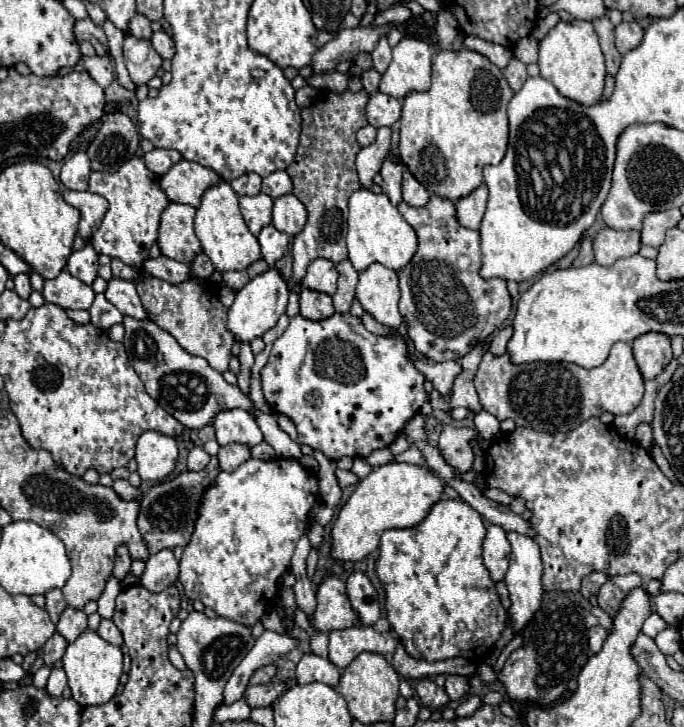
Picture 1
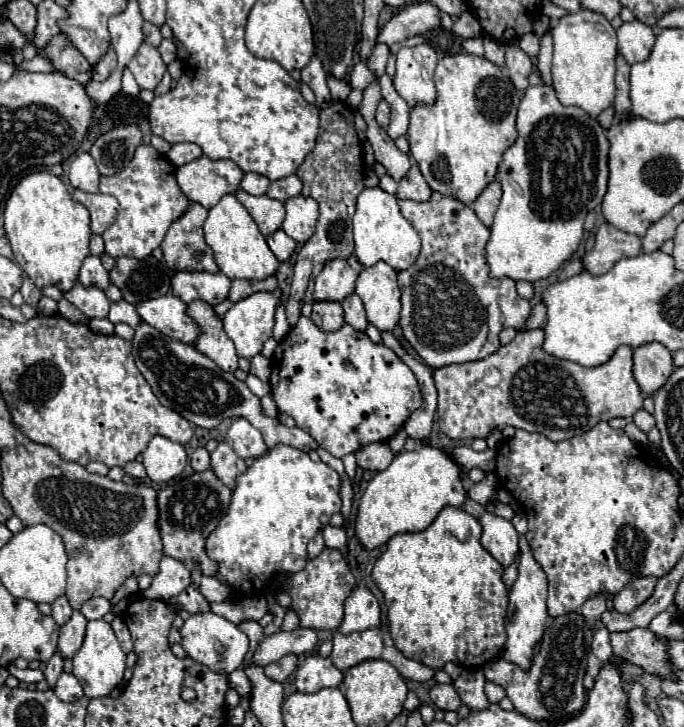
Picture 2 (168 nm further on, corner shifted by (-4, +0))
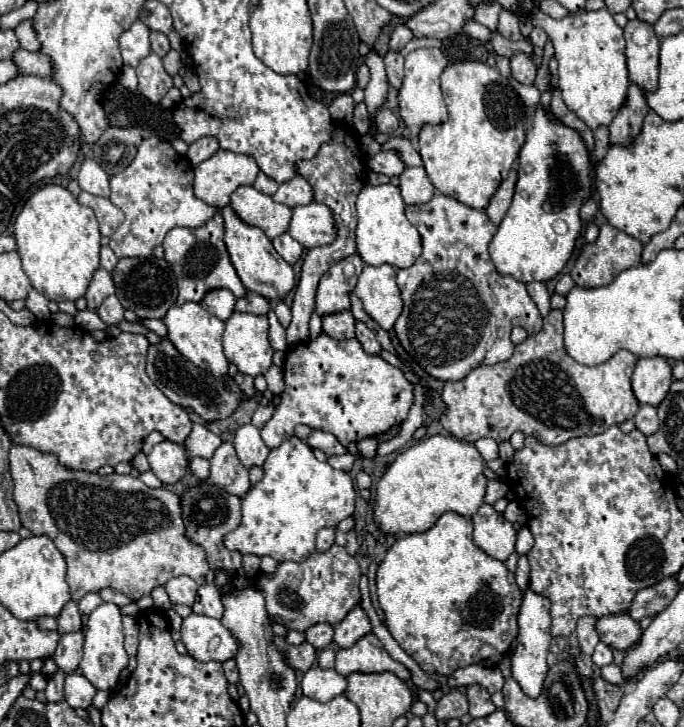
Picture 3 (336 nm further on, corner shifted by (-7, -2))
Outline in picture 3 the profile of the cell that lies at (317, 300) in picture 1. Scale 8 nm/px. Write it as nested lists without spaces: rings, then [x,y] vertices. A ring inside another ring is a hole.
[[[341,311],[323,317],[323,333],[333,339],[353,339],[355,337],[355,319],[351,311]]]

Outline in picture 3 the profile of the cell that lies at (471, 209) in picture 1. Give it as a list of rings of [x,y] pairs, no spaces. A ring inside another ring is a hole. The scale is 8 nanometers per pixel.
[[[517,167],[511,169],[509,177],[499,185],[499,189],[495,191],[495,195],[491,197],[491,201],[489,201],[487,209],[485,209],[485,213],[489,215],[489,219],[491,219],[495,225],[501,223],[501,219],[505,217],[505,213],[507,213],[511,201],[513,201],[515,183],[517,183]]]

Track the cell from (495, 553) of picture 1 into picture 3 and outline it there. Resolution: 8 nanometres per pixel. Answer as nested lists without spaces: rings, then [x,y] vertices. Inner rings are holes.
[[[483,503],[479,511],[471,517],[475,543],[493,559],[505,561],[515,551],[515,529],[513,525],[493,509],[493,505]]]

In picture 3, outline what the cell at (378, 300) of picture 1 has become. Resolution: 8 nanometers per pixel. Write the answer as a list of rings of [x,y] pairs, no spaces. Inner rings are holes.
[[[365,265],[355,285],[355,295],[361,299],[367,315],[379,323],[381,329],[393,329],[401,315],[403,301],[395,283],[397,269],[391,265]]]

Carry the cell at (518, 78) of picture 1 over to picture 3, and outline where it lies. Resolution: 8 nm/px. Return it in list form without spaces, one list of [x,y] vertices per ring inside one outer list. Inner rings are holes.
[[[517,53],[517,55],[511,57],[511,75],[513,75],[519,83],[523,83],[523,85],[533,85],[535,73],[537,73],[537,67],[535,67],[535,63],[531,61],[529,55]]]

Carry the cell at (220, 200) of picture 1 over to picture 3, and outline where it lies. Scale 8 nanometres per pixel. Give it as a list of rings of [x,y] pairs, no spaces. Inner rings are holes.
[[[225,207],[221,213],[223,213],[223,219],[225,219],[225,245],[227,245],[227,251],[231,255],[233,267],[237,269],[239,279],[243,281],[243,285],[249,291],[257,291],[257,295],[265,295],[265,299],[269,299],[271,305],[277,305],[279,301],[283,301],[283,297],[295,285],[293,267],[273,249],[271,241],[267,239],[267,235],[261,229],[245,225],[233,213],[231,207]]]

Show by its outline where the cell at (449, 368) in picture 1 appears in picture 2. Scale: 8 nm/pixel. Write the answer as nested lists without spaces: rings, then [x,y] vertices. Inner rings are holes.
[[[542,329],[518,331],[508,345],[500,347],[490,357],[436,369],[434,381],[438,389],[440,431],[452,439],[470,439],[470,437],[476,439],[476,437],[486,437],[494,427],[504,429],[506,425],[512,425],[516,429],[542,433],[552,441],[564,441],[592,429],[600,421],[608,421],[612,417],[630,419],[636,411],[642,409],[642,401],[644,401],[642,391],[632,373],[632,347],[620,345],[608,363],[598,367],[582,367],[578,363],[564,361],[544,353],[540,347],[542,339],[544,339]],[[488,369],[496,369],[500,373],[500,383],[494,387],[484,383],[484,373]]]

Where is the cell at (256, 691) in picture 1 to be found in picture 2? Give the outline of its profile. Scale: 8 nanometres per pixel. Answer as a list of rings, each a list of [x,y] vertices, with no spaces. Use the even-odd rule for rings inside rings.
[[[240,667],[240,669],[236,669],[234,673],[230,673],[228,683],[230,683],[236,691],[238,691],[238,695],[240,695],[240,697],[250,699],[250,693],[252,693],[252,683],[250,683],[250,679],[246,677],[246,673],[244,673],[244,669],[242,669],[242,667]]]

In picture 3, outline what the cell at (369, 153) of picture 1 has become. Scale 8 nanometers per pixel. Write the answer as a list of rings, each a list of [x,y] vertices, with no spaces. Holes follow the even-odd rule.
[[[389,51],[385,55],[385,69],[387,69],[387,79],[389,83],[399,89],[401,81],[403,81],[403,55],[399,51]]]

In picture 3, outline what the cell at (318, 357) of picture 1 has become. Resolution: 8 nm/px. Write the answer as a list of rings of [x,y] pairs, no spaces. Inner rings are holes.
[[[321,333],[313,341],[293,345],[287,351],[283,369],[285,391],[281,403],[261,429],[269,449],[293,437],[293,429],[299,423],[333,433],[347,447],[359,439],[385,433],[395,423],[403,423],[413,405],[413,385],[405,379],[403,371],[377,355],[365,353],[357,339],[337,341]]]

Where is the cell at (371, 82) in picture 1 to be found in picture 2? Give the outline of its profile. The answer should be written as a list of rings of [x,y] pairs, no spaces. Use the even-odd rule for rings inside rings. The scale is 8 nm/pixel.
[[[358,61],[358,63],[354,65],[352,73],[350,73],[350,85],[352,85],[354,89],[366,89],[372,81],[376,81],[374,73],[372,73],[362,61]]]

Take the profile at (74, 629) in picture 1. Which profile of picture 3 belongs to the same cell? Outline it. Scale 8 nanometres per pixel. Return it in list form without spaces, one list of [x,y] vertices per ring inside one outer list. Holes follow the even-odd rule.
[[[65,633],[59,637],[59,645],[55,649],[55,663],[63,673],[73,673],[79,667],[83,657],[83,633]]]

